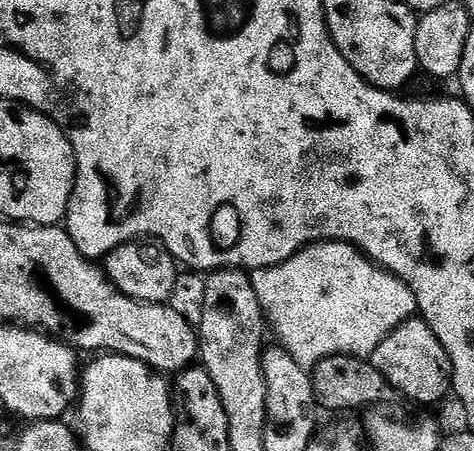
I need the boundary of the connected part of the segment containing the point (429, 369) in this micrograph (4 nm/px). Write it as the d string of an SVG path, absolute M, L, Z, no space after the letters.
M413 317L398 325L372 351L370 358L374 369L386 377L397 396L405 395L416 403L440 403L452 391L452 362L446 349L442 349L442 341L434 337L434 329L423 317Z

